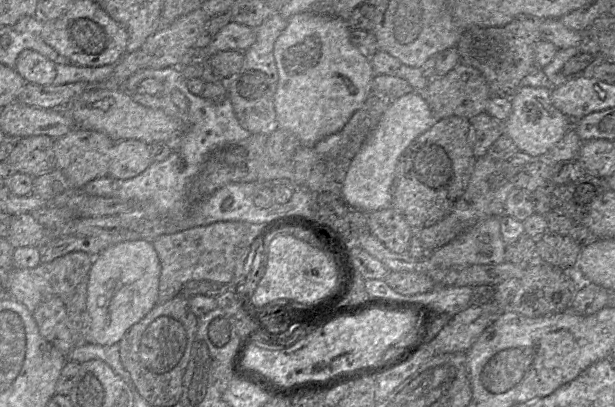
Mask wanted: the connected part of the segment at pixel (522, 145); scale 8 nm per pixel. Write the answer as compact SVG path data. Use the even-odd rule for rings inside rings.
M546 87L518 88L510 98L511 113L503 123L503 133L512 140L518 151L528 154L532 159L538 159L548 152L567 132L566 116L551 103L550 89Z

